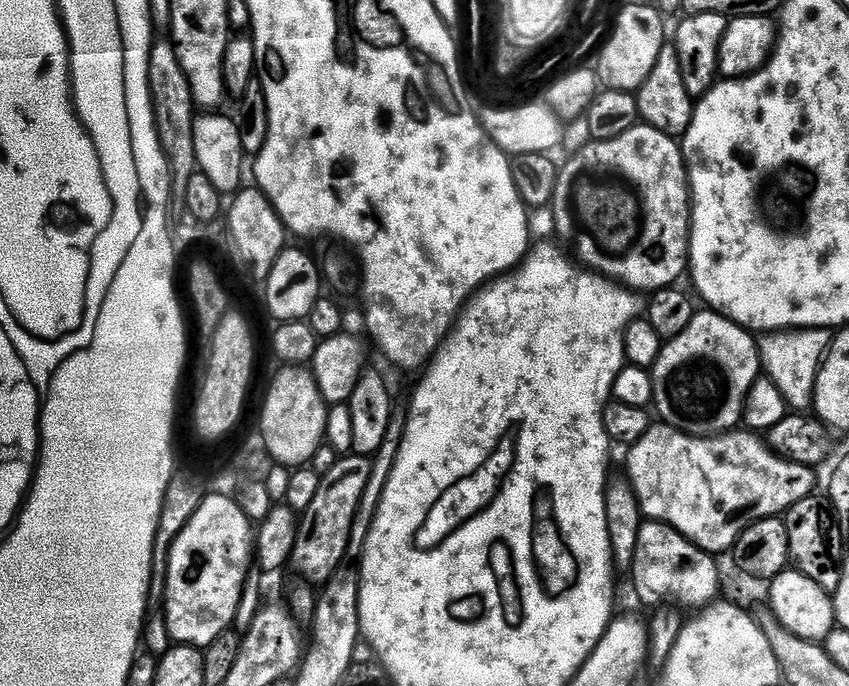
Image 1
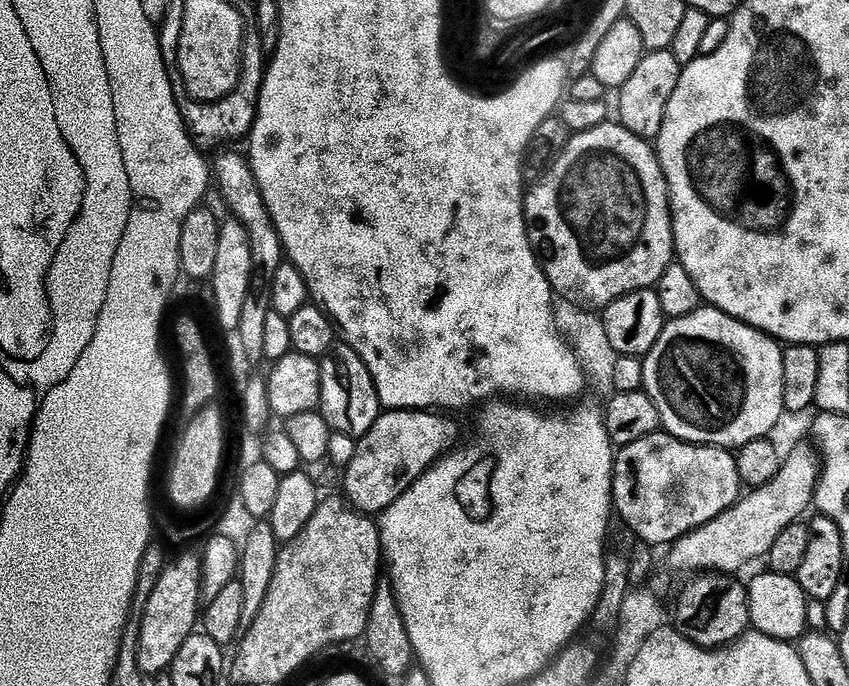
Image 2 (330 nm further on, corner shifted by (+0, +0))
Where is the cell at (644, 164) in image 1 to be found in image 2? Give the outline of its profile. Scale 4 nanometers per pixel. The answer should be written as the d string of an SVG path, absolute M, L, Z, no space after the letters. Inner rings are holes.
M605 122L597 128L575 133L572 141L566 146L562 158L558 158L558 162L554 162L551 170L543 173L541 180L544 181L533 192L531 189L527 193L524 214L528 221L528 239L532 241L532 247L536 249L539 259L542 261L546 278L552 283L553 293L560 293L581 305L603 310L626 294L637 292L643 288L655 289L656 283L662 278L664 271L674 263L676 239L672 229L672 202L668 199L668 183L660 165L660 158L656 155L655 147L649 141L638 138L619 122Z

